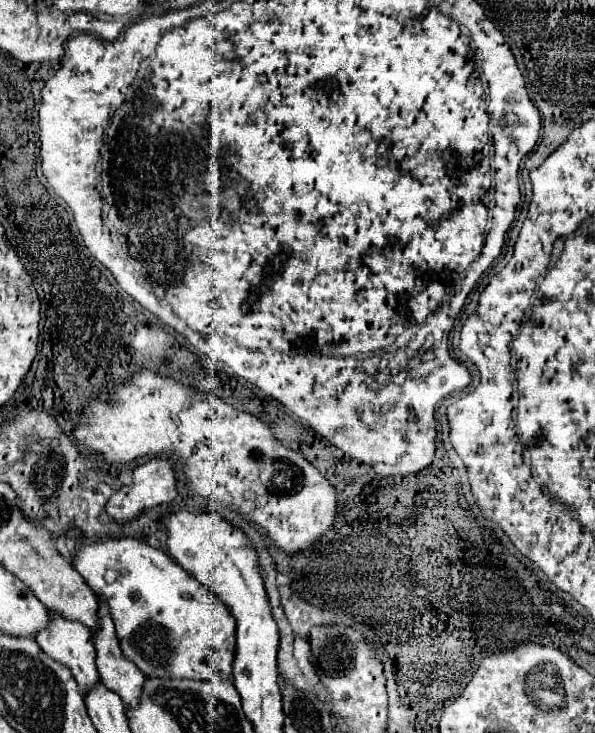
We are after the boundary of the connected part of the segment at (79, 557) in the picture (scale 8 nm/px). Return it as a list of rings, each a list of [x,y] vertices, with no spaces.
[[[78,531],[66,537],[74,569],[110,609],[122,653],[150,679],[204,681],[206,673],[232,675],[236,621],[210,589],[184,571],[170,555],[140,539],[86,543]]]

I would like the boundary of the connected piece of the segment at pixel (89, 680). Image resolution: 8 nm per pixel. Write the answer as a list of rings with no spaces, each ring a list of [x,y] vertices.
[[[50,613],[50,629],[46,629],[46,633],[40,633],[36,637],[36,643],[54,661],[58,661],[66,669],[70,669],[70,673],[76,679],[82,695],[90,693],[90,689],[94,689],[98,685],[100,675],[98,675],[98,669],[96,669],[96,647],[94,647],[90,631],[86,631],[86,627],[82,627],[78,621],[76,623],[74,621],[66,621],[62,617]]]

